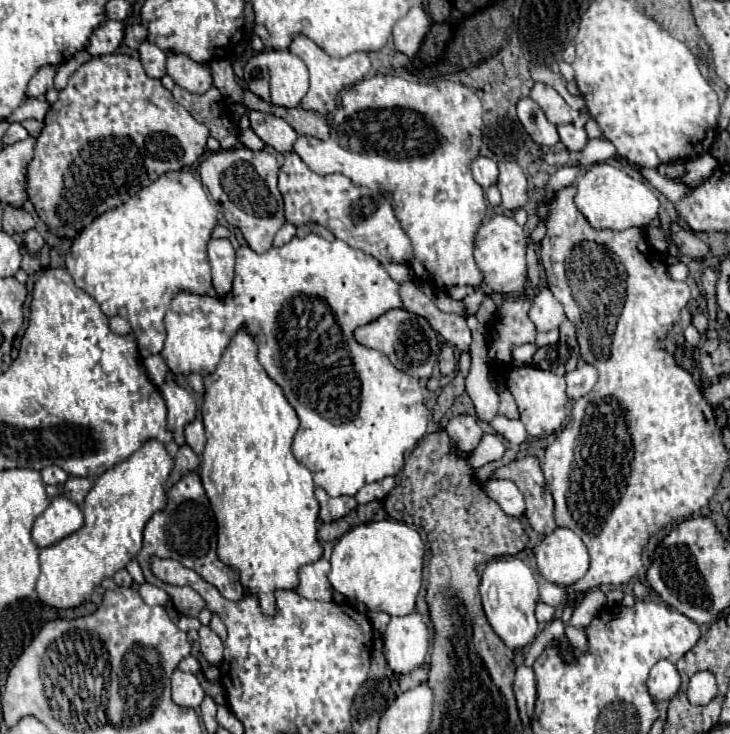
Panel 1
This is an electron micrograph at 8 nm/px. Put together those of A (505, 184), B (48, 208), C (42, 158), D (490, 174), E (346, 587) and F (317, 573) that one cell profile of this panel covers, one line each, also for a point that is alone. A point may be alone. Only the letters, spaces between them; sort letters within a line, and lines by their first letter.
A
B C
D
E
F

